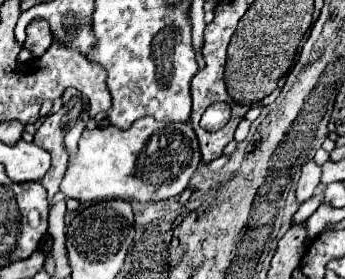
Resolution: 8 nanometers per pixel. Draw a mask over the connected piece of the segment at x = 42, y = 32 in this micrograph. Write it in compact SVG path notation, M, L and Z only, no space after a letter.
M39 18L27 26L27 40L23 42L23 48L29 50L33 58L43 56L43 52L47 52L47 48L51 46L51 42L53 42L53 36L51 36L47 20Z

